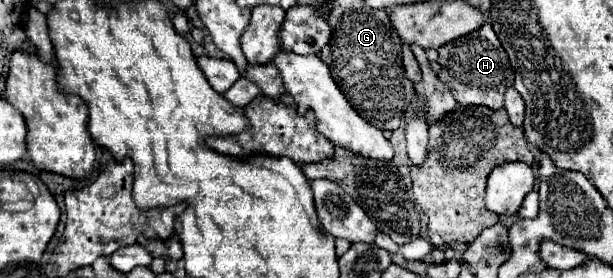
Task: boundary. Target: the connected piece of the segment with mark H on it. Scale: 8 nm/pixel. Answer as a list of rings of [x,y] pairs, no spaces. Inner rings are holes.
[[[484,24],[480,30],[438,48],[438,64],[442,66],[438,72],[440,80],[448,84],[460,106],[486,106],[500,110],[504,106],[504,92],[514,84],[514,72],[508,56],[490,24]]]

